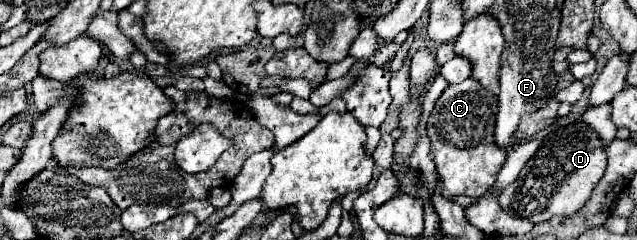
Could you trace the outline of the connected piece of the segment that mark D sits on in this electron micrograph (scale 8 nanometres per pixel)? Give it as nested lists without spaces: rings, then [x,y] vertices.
[[[581,120],[553,130],[537,156],[527,162],[519,178],[499,194],[499,206],[515,218],[541,224],[553,216],[575,214],[591,196],[595,184],[605,174],[607,154],[599,136]]]

